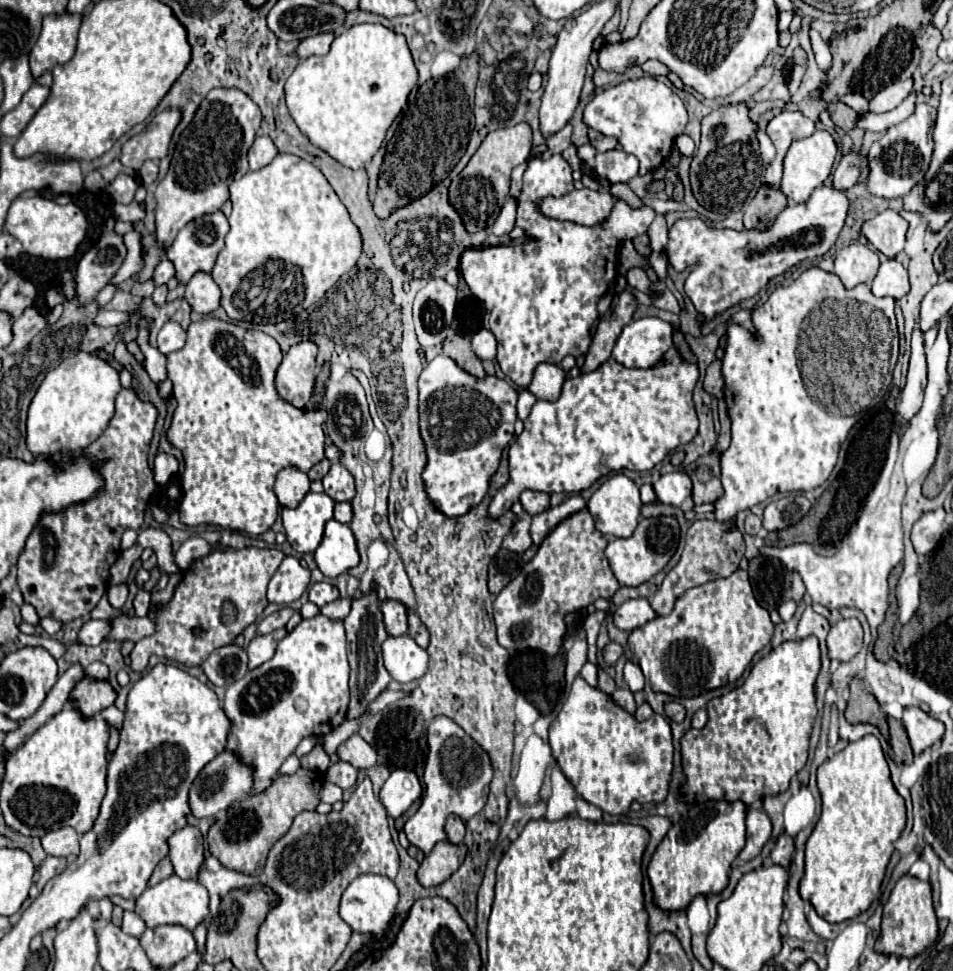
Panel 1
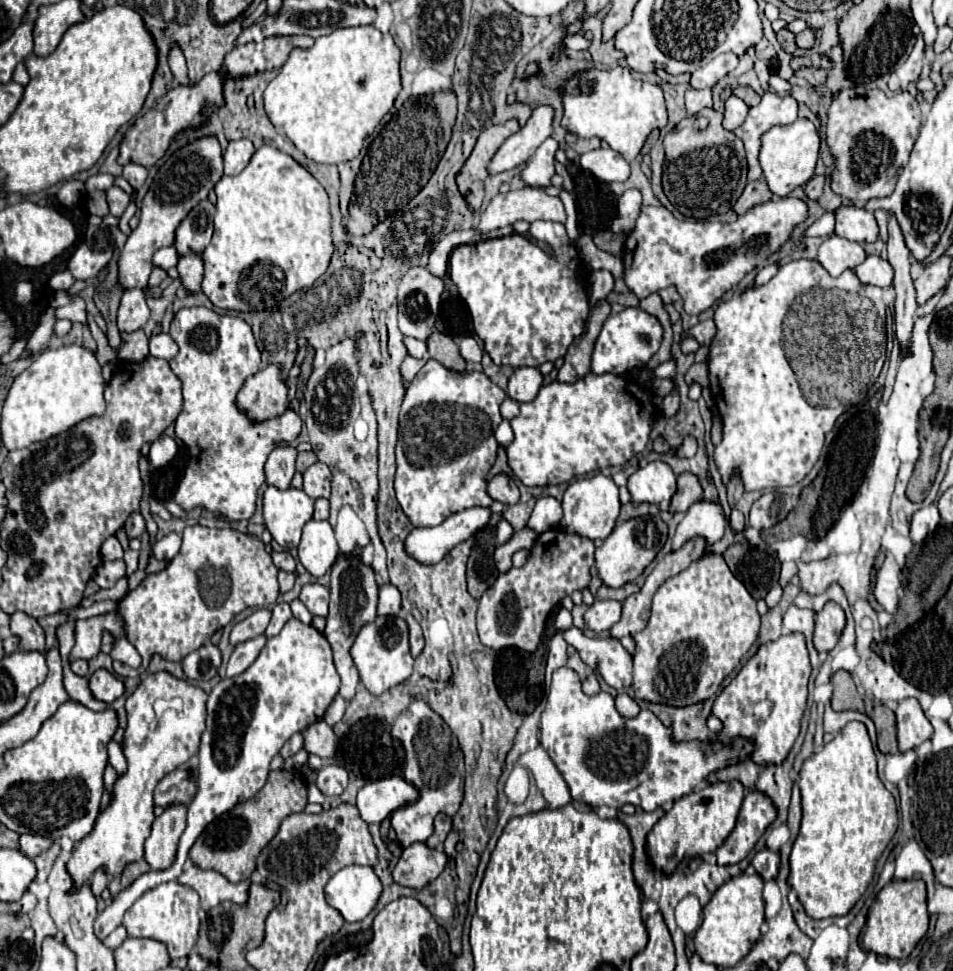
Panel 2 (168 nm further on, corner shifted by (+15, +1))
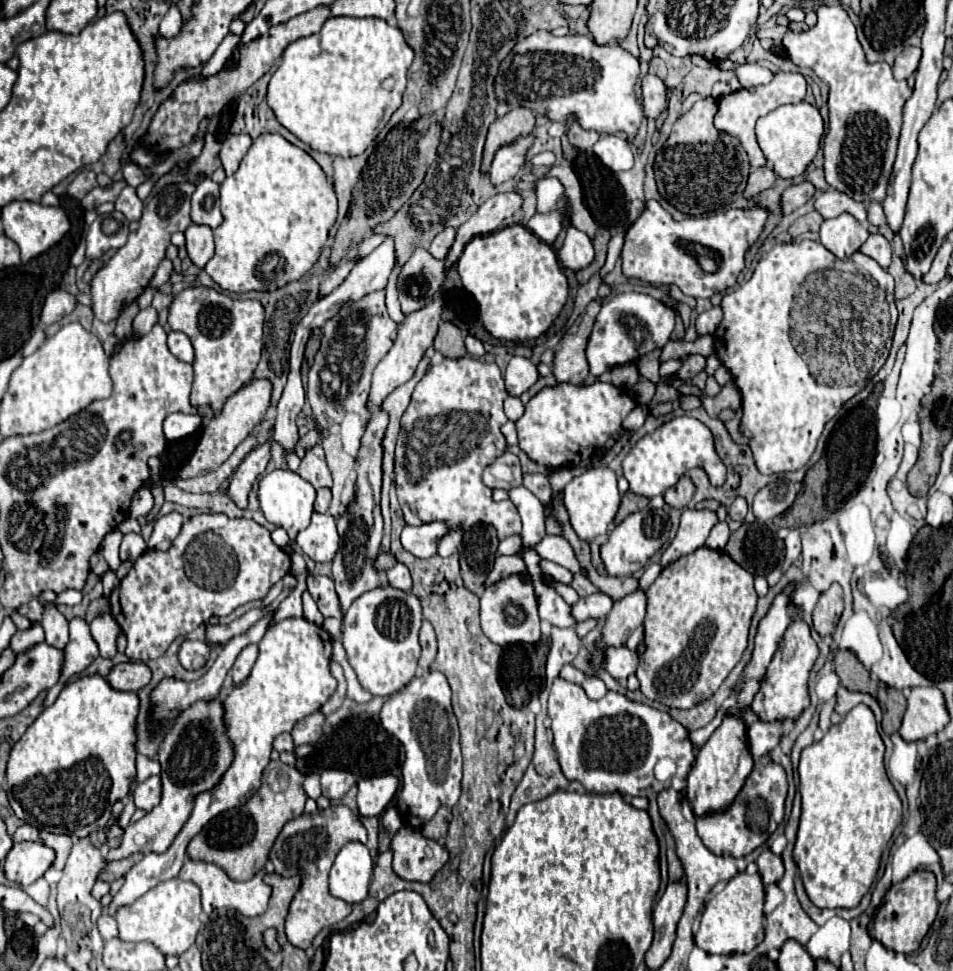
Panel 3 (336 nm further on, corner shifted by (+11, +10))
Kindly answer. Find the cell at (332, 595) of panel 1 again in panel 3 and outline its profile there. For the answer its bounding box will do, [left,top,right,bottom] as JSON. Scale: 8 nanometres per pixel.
[307,575,341,619]

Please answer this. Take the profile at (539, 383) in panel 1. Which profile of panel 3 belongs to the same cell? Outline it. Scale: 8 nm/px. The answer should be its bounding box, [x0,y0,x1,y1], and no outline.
[505,357,537,395]

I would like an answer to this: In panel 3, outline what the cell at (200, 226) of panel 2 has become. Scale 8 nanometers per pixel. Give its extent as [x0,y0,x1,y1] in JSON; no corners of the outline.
[191,179,223,229]

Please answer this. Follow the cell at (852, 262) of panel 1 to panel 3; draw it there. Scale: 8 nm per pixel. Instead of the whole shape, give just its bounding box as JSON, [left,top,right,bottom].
[819,213,869,259]

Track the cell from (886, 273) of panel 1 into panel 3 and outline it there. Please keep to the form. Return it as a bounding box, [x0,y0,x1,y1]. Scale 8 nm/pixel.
[861,233,891,269]

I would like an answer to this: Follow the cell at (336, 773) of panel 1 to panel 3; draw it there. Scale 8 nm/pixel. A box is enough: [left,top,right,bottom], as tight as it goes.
[321,769,355,801]

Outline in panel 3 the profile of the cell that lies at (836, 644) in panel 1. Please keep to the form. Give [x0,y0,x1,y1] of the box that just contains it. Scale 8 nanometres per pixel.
[813,583,843,637]

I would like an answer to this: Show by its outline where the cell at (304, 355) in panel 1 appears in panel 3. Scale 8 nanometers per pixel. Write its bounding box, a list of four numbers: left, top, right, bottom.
[179,379,271,479]

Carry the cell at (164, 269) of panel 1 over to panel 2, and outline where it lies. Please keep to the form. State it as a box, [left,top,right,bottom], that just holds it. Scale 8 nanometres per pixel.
[153,246,179,270]

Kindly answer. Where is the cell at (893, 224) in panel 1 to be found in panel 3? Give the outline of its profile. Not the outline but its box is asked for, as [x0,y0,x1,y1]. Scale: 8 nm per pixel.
[815,189,867,223]

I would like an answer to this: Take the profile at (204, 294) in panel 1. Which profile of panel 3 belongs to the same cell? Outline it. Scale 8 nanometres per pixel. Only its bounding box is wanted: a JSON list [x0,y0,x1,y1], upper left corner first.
[185,223,213,269]

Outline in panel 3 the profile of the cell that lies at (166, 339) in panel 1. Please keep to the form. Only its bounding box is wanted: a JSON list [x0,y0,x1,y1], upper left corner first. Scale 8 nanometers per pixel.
[169,331,193,363]

